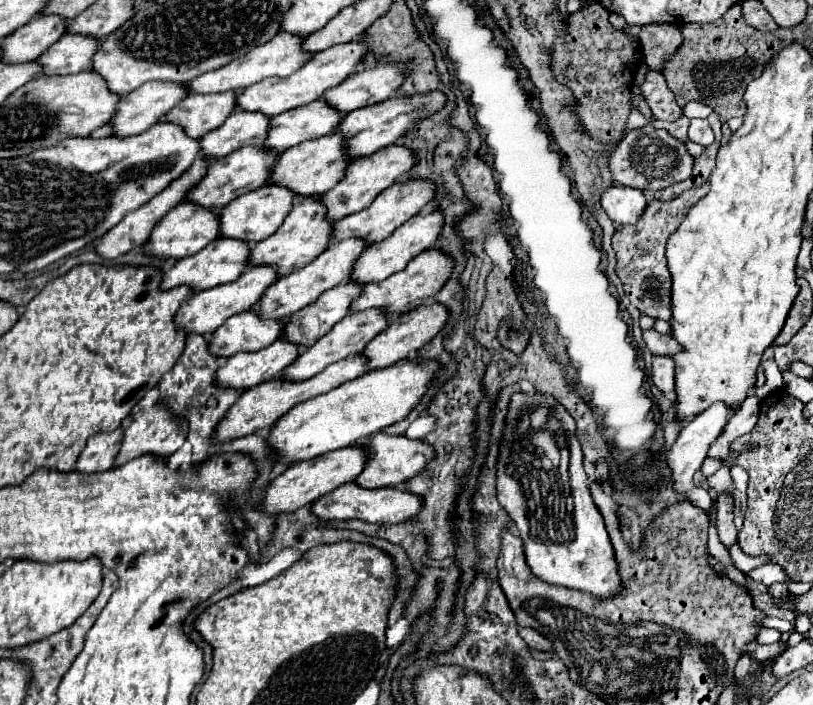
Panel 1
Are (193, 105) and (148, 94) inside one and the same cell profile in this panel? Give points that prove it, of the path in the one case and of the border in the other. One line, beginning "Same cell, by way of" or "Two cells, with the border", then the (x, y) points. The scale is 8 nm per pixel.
Two cells, with the border (164, 120), (166, 114), (168, 114), (170, 110), (173, 110), (176, 106), (178, 106), (178, 104), (182, 102), (184, 98), (190, 96), (191, 93)

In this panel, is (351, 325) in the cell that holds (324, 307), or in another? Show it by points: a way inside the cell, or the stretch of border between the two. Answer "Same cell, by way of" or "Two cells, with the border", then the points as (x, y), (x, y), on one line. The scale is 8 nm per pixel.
Two cells, with the border (299, 347), (313, 346), (322, 336), (328, 334), (340, 320), (343, 320), (346, 314), (352, 312)

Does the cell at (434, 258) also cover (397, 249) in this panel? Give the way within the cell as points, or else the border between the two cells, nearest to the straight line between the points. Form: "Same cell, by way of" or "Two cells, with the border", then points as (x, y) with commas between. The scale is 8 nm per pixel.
Two cells, with the border (363, 285), (381, 282), (392, 274), (404, 270), (412, 258), (436, 246)

